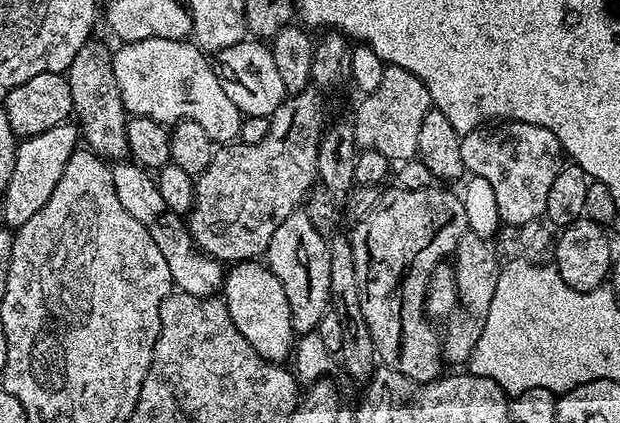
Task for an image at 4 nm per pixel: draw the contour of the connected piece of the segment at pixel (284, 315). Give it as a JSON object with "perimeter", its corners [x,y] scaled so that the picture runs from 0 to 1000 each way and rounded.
{"perimeter":[[[416,615],[376,622],[363,641],[355,695],[374,747],[374,766],[387,775],[419,844],[450,861],[469,844],[477,816],[477,783],[465,728],[465,700],[458,700],[458,681],[434,629]]]}

